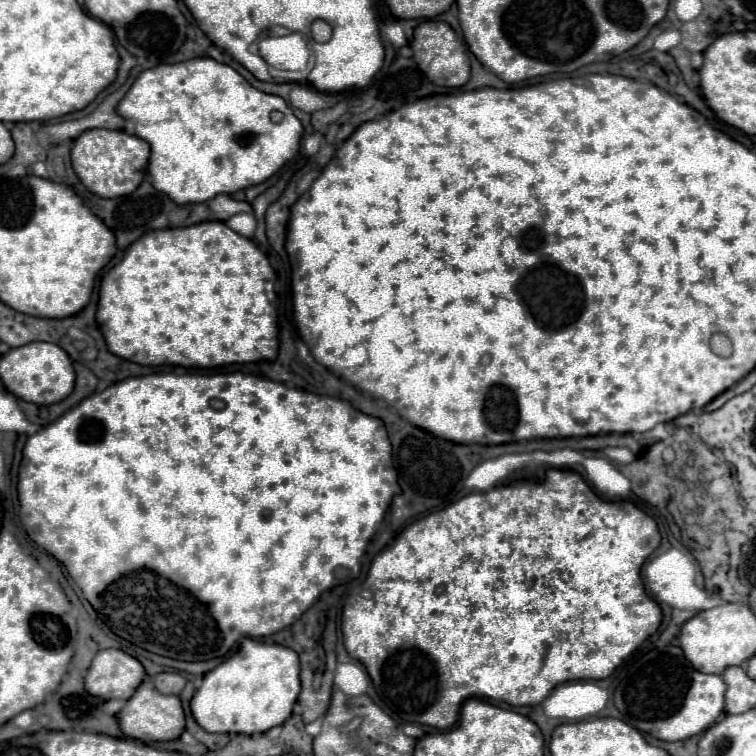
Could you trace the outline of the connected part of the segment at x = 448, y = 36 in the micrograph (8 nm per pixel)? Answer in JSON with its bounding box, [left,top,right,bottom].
[412,20,470,88]

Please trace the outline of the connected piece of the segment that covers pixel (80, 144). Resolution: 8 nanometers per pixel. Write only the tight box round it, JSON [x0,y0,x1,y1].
[72,130,150,198]

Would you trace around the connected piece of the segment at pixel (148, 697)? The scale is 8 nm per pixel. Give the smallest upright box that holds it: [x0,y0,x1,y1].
[118,682,184,742]

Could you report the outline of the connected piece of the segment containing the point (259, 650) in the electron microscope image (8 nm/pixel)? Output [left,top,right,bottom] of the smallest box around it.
[190,638,300,734]

